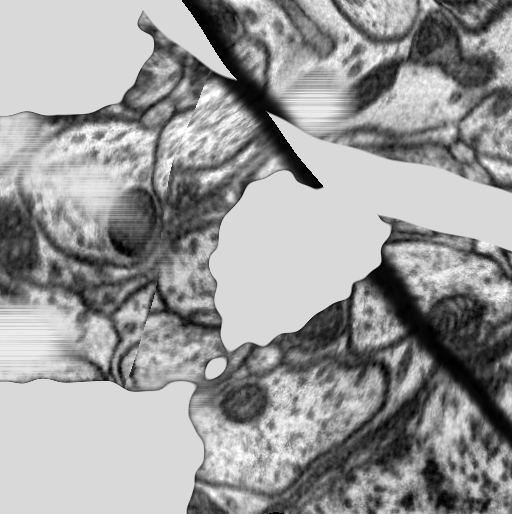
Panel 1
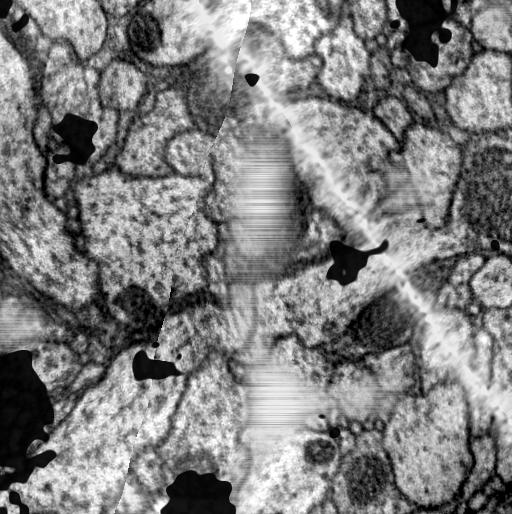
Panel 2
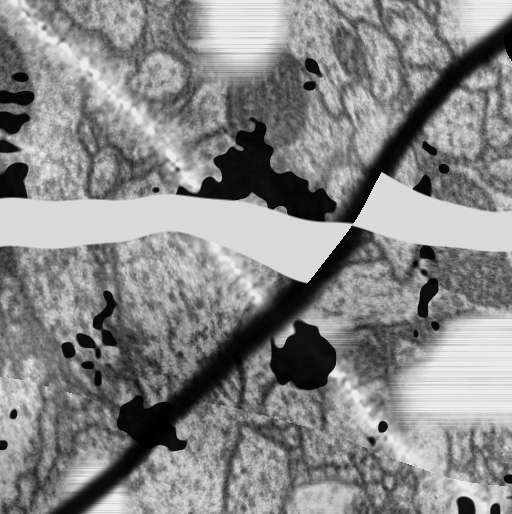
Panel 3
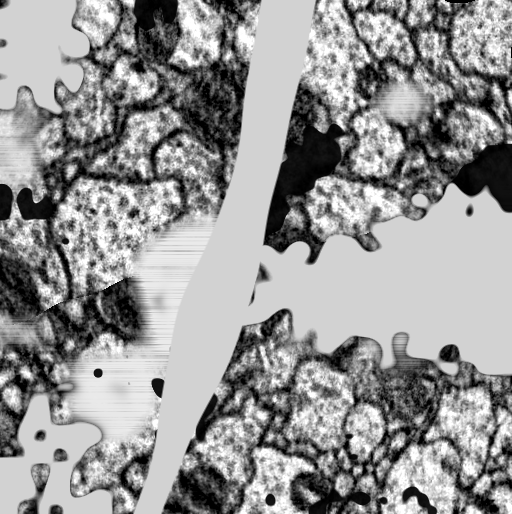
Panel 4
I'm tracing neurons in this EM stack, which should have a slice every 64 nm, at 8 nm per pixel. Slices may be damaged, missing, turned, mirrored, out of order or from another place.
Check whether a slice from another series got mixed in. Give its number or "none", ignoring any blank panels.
1

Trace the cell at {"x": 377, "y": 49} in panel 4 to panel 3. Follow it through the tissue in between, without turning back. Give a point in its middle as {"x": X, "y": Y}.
{"x": 355, "y": 0}

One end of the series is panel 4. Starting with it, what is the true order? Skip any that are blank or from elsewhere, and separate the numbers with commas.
4, 2, 3

